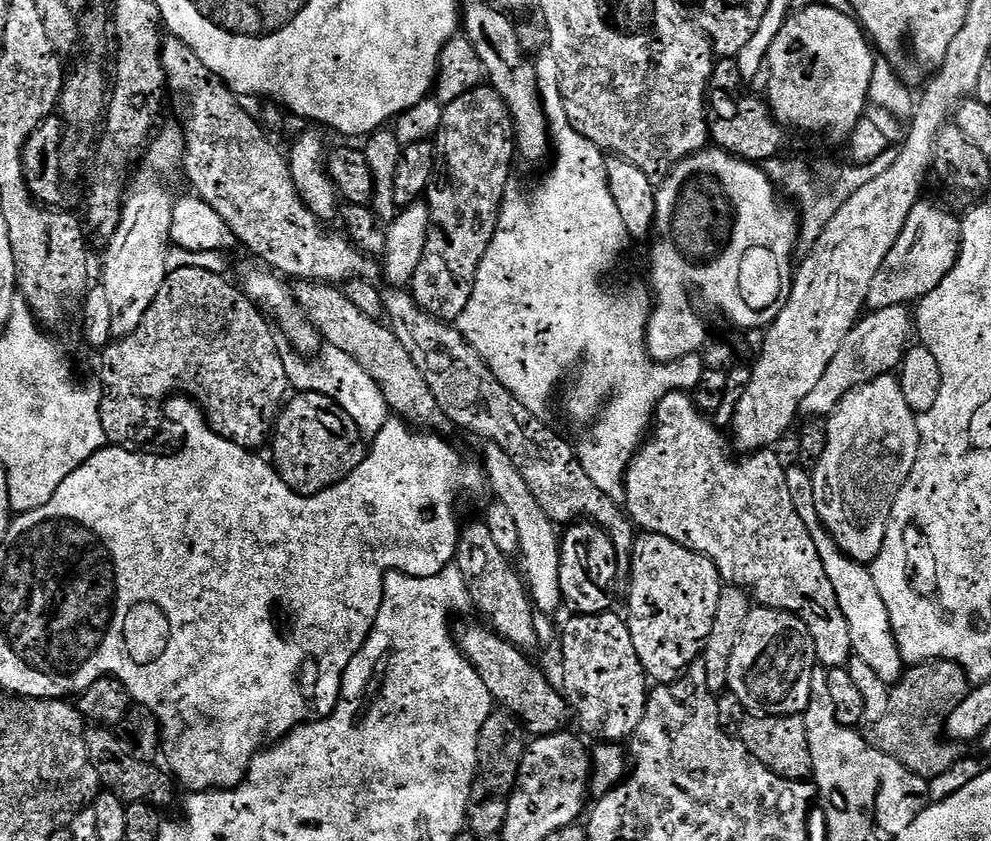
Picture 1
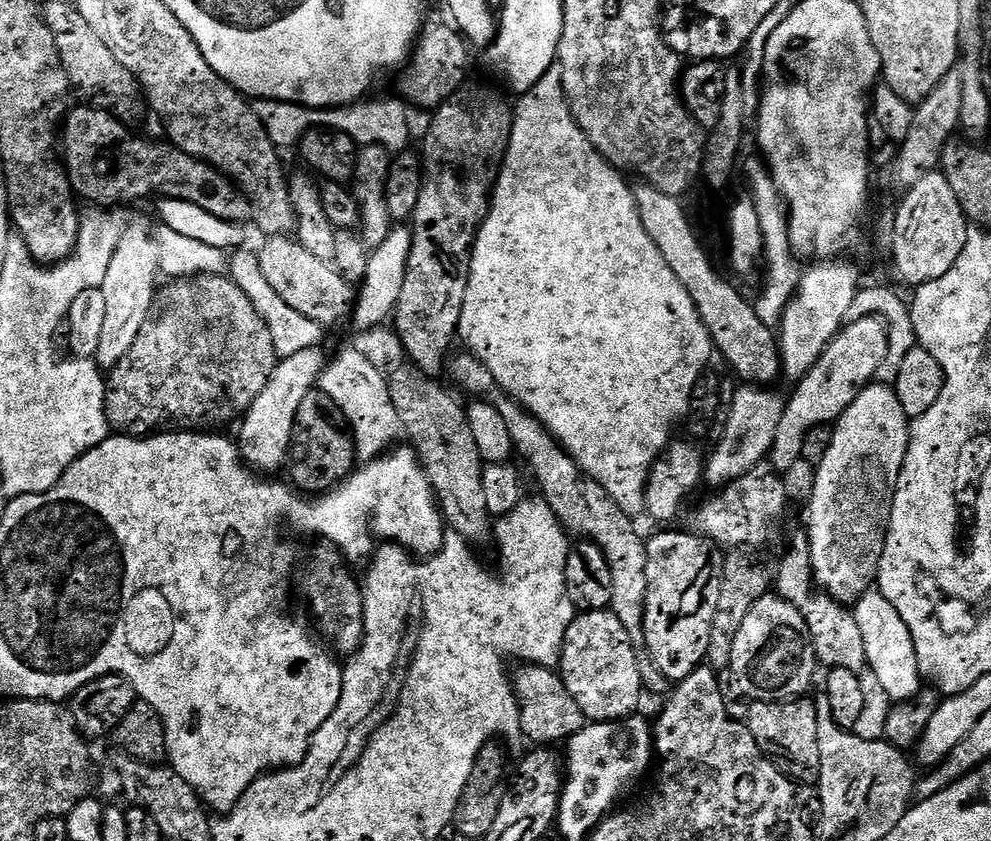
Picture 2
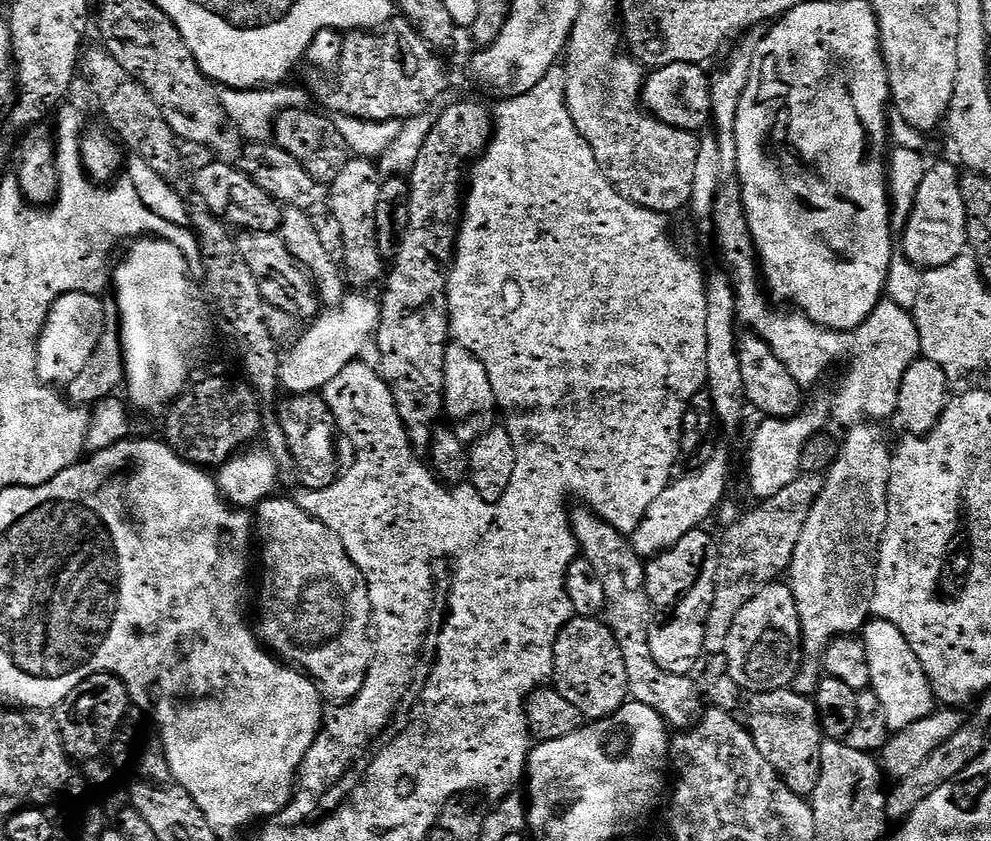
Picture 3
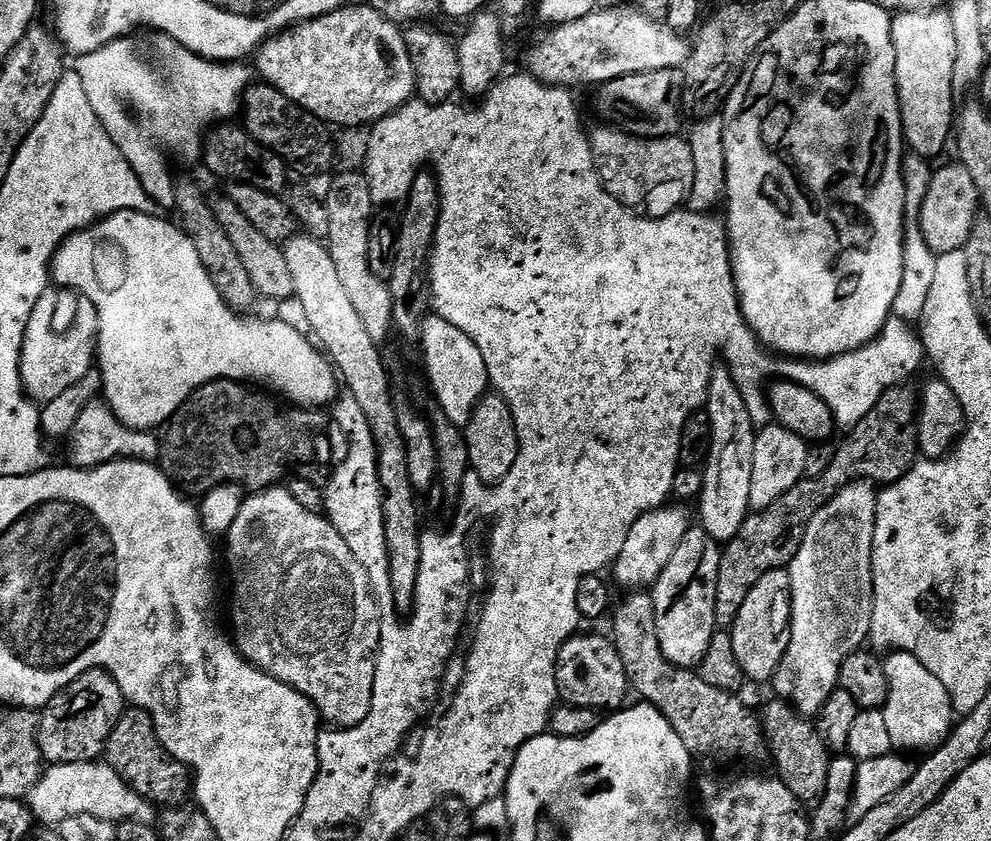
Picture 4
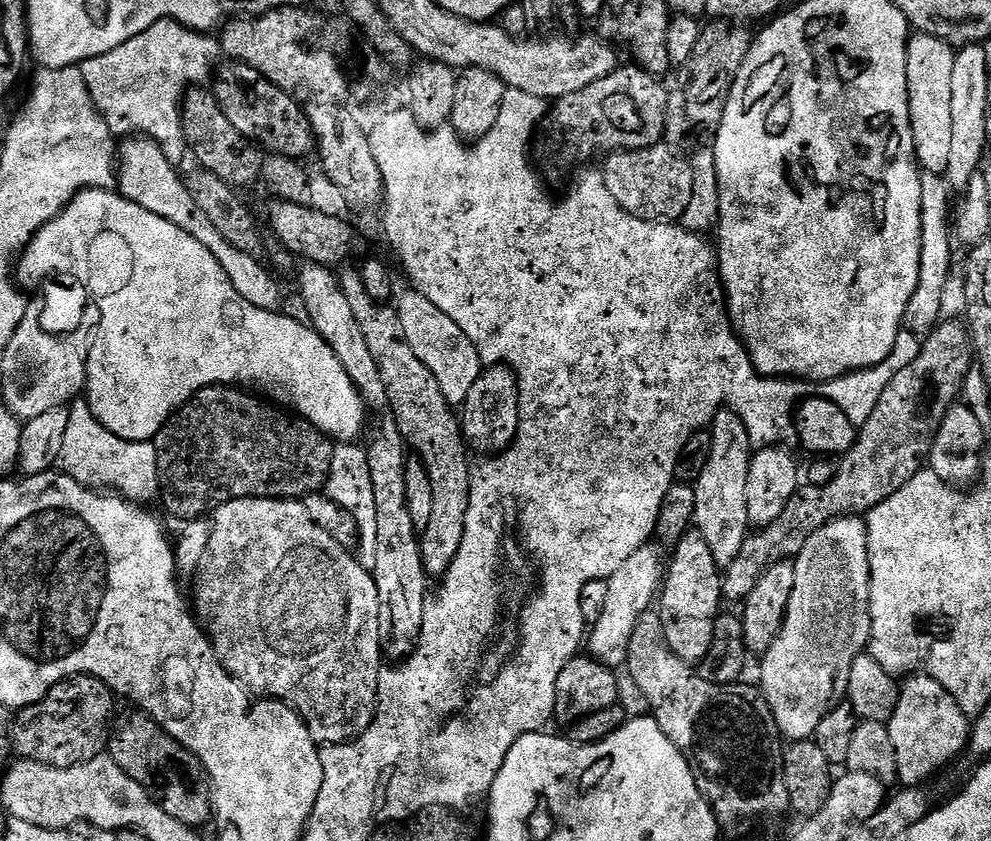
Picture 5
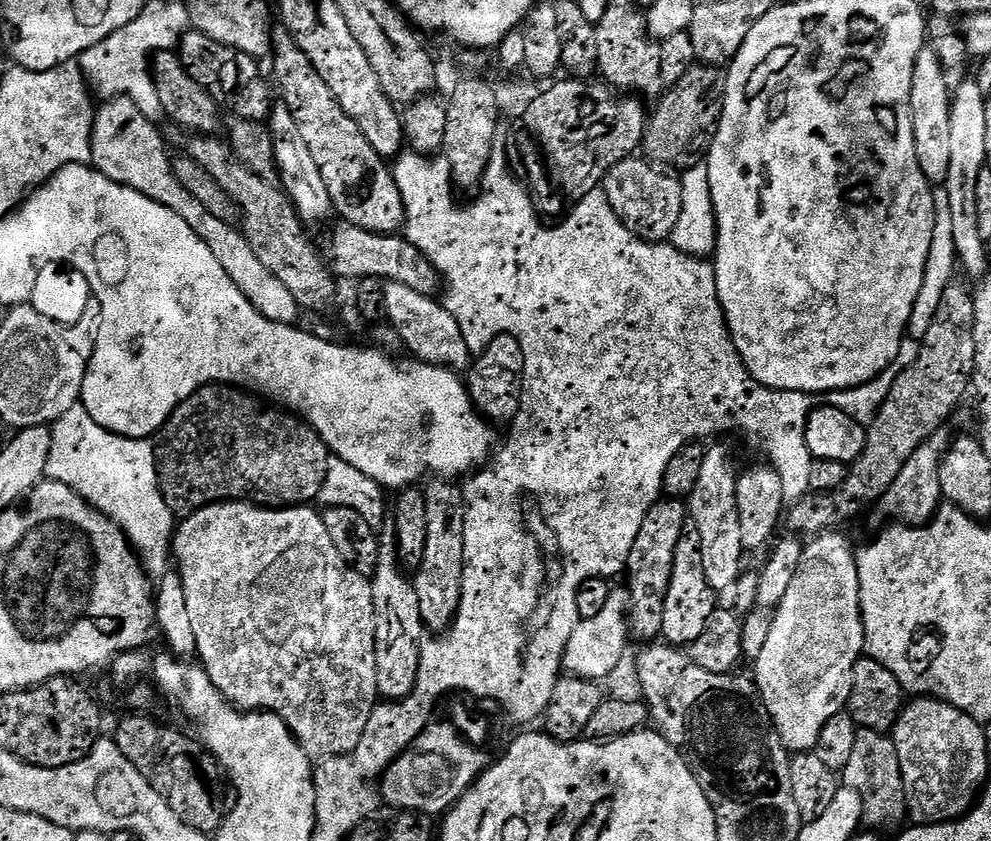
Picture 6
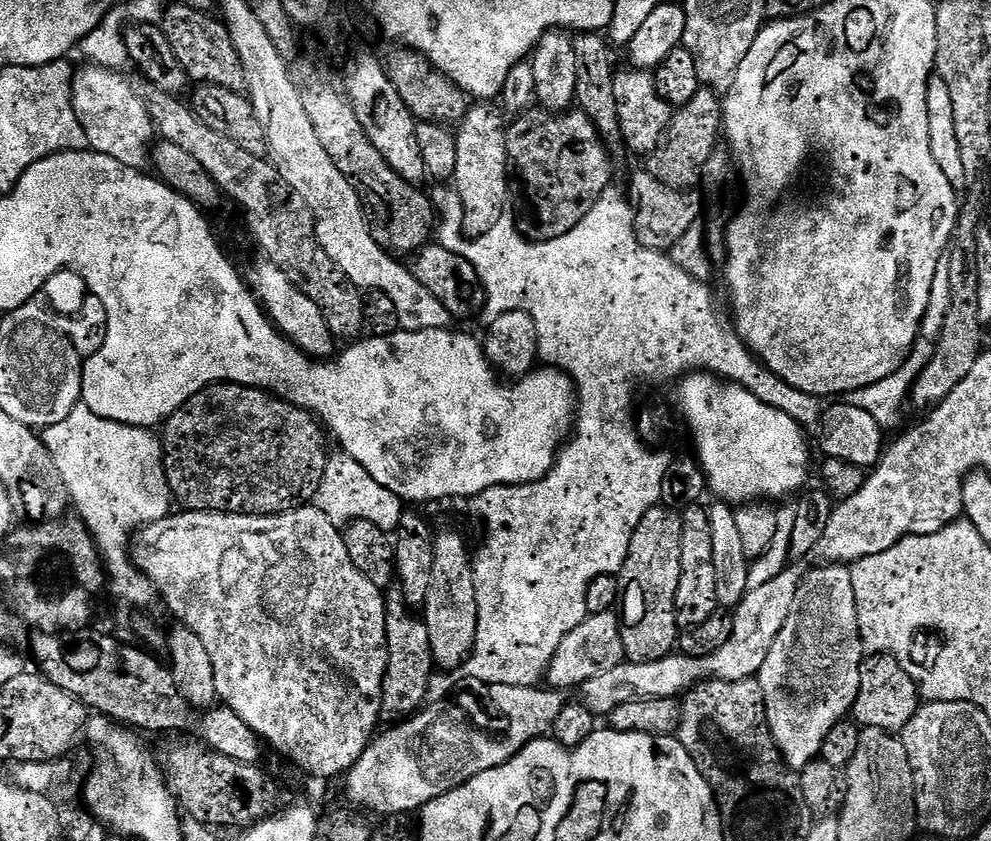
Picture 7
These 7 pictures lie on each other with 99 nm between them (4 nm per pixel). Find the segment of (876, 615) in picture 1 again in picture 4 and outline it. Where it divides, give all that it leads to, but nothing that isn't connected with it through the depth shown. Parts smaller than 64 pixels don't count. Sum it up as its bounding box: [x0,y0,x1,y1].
[882,651,954,754]

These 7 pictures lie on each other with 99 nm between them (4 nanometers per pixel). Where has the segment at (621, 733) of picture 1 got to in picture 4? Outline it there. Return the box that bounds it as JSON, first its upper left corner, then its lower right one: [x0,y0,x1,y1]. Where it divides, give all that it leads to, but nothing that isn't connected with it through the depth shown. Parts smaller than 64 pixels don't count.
[556,634,630,710]

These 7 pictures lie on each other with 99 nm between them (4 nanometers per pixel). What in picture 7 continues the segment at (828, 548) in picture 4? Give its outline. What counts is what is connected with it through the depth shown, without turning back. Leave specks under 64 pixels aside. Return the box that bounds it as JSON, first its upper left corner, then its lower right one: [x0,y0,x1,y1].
[758,566,860,769]

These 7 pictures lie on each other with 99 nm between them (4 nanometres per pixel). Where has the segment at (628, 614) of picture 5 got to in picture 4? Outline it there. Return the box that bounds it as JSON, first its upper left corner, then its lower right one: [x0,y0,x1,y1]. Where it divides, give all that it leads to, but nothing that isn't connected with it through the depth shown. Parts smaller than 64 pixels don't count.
[614,507,694,590]

